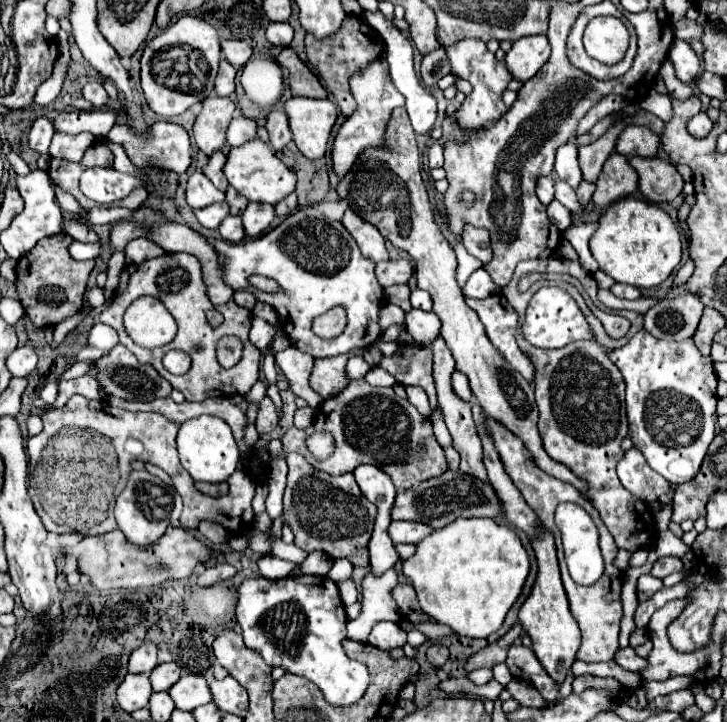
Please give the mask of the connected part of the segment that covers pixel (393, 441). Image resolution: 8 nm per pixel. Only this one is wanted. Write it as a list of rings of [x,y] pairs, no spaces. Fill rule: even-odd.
[[[364,378],[352,380],[338,396],[324,400],[316,410],[310,428],[298,430],[292,426],[282,436],[282,454],[310,454],[304,440],[318,430],[328,430],[336,438],[336,450],[324,462],[316,460],[314,456],[308,462],[316,470],[322,470],[330,476],[352,472],[360,464],[374,464],[392,478],[398,490],[408,490],[410,486],[448,470],[444,450],[436,442],[430,420],[422,416],[408,400],[398,398],[392,388],[374,388]]]

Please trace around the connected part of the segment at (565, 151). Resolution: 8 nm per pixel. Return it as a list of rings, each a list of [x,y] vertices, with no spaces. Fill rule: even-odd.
[[[568,142],[568,144],[564,144],[564,146],[558,148],[554,172],[564,182],[568,182],[572,188],[578,188],[578,184],[582,180],[582,172],[578,168],[578,148],[576,148],[576,144]]]

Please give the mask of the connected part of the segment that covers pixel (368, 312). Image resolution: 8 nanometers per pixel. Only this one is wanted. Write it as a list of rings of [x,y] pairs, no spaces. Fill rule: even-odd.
[[[300,208],[262,238],[240,244],[210,240],[210,244],[220,254],[220,264],[226,272],[224,282],[234,290],[244,288],[254,292],[260,302],[268,302],[278,312],[280,322],[288,320],[288,326],[282,326],[282,330],[298,350],[308,352],[314,358],[338,356],[368,348],[384,334],[378,324],[380,308],[384,306],[384,290],[374,278],[374,262],[362,256],[358,244],[340,222],[328,220],[326,224],[326,216],[322,216],[318,208]],[[254,274],[276,280],[282,292],[258,292],[258,288],[248,282]],[[334,306],[342,306],[346,310],[346,328],[340,336],[324,340],[312,332],[312,320]]]

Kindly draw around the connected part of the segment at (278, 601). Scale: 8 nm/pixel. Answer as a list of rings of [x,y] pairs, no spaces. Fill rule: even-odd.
[[[304,574],[294,578],[286,576],[280,580],[250,578],[240,584],[238,594],[240,598],[236,608],[236,618],[242,626],[244,642],[248,648],[258,650],[270,666],[282,666],[292,674],[308,678],[322,690],[326,702],[332,706],[352,706],[364,696],[370,684],[370,674],[364,664],[348,658],[342,648],[342,640],[346,638],[346,612],[338,594],[338,586],[330,578],[304,576]]]

